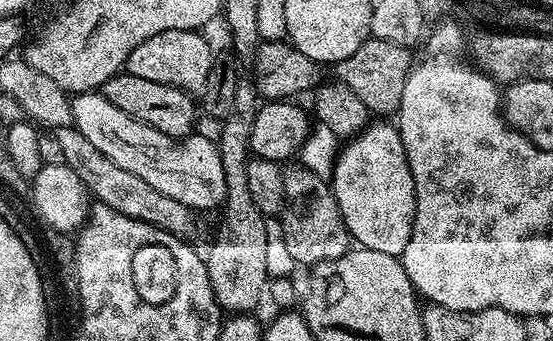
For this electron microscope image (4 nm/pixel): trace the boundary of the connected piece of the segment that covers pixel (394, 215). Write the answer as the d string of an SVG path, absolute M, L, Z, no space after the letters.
M386 119L375 121L341 146L333 164L332 188L336 203L340 207L340 215L351 238L363 249L384 251L384 255L401 258L404 247L408 247L408 239L414 226L414 180L397 128L391 122L389 125L386 122L389 120Z

